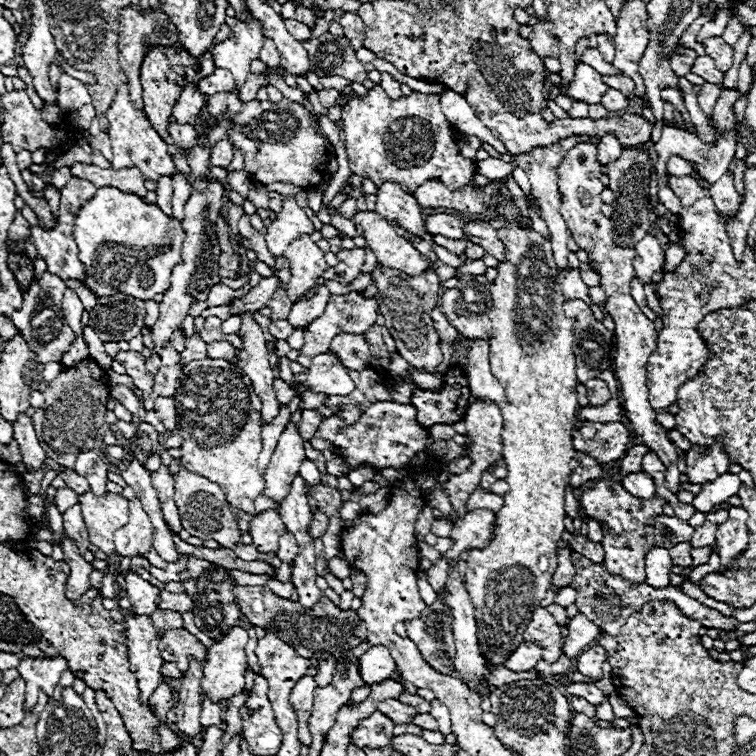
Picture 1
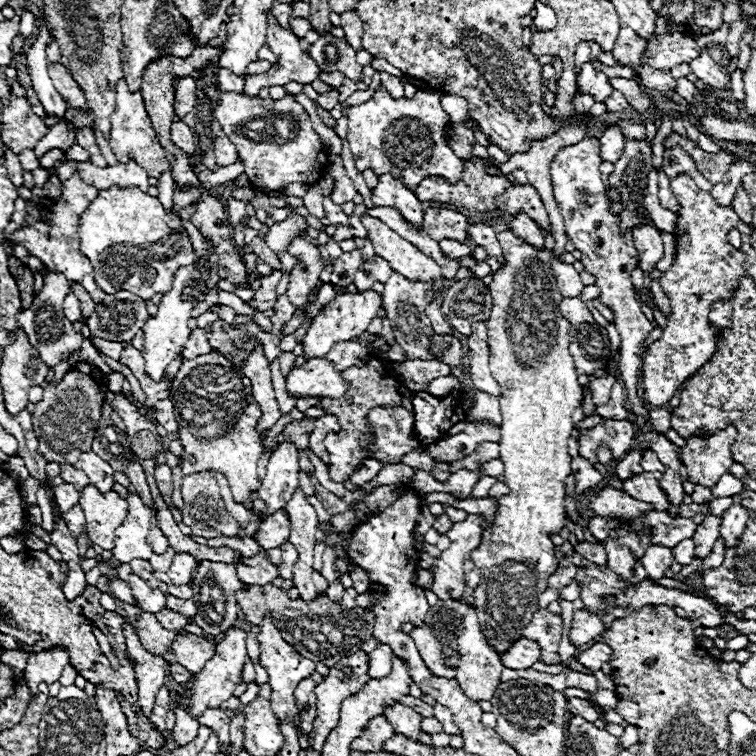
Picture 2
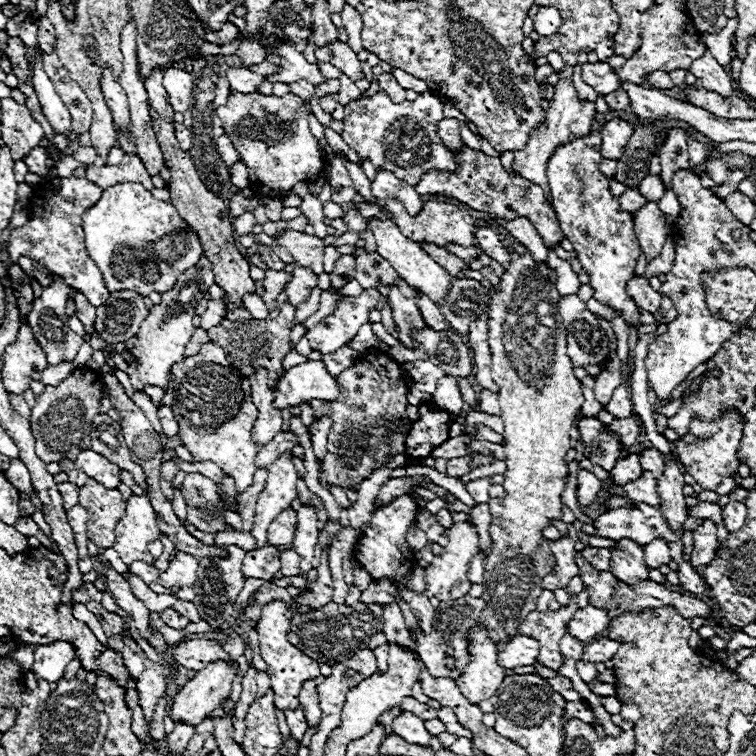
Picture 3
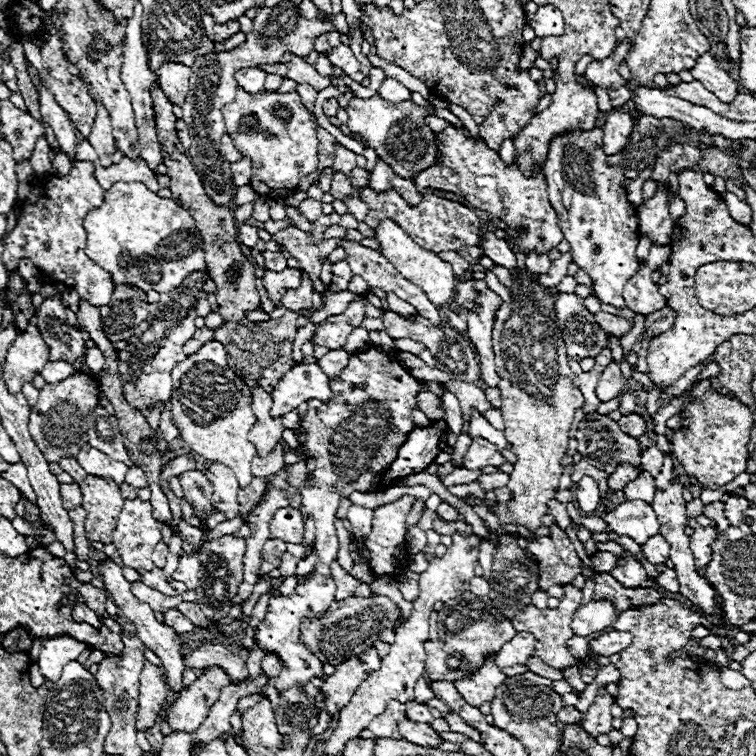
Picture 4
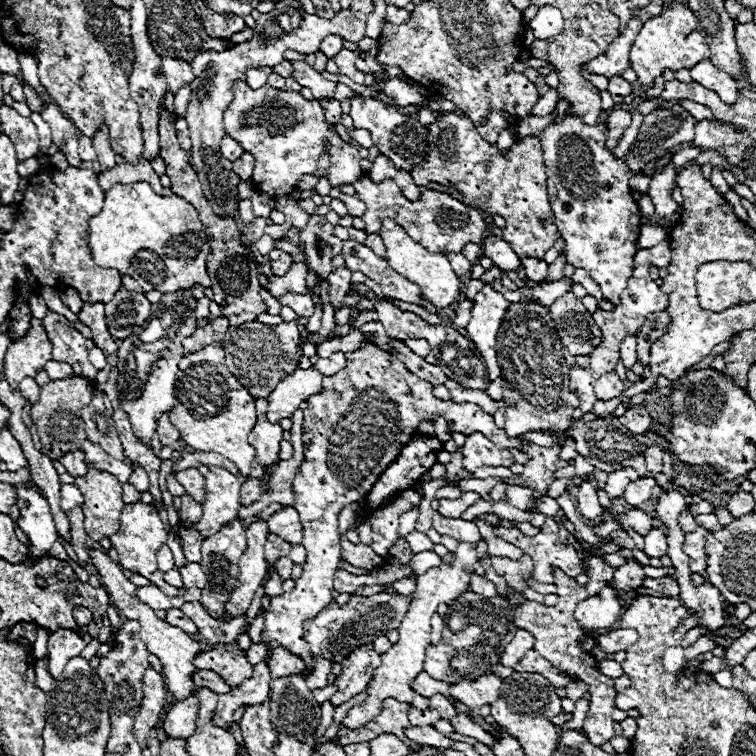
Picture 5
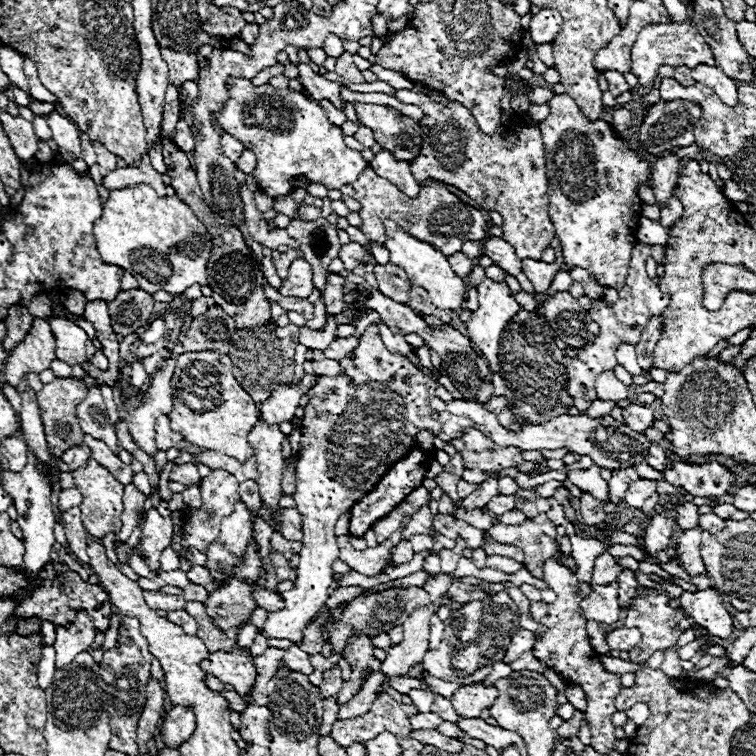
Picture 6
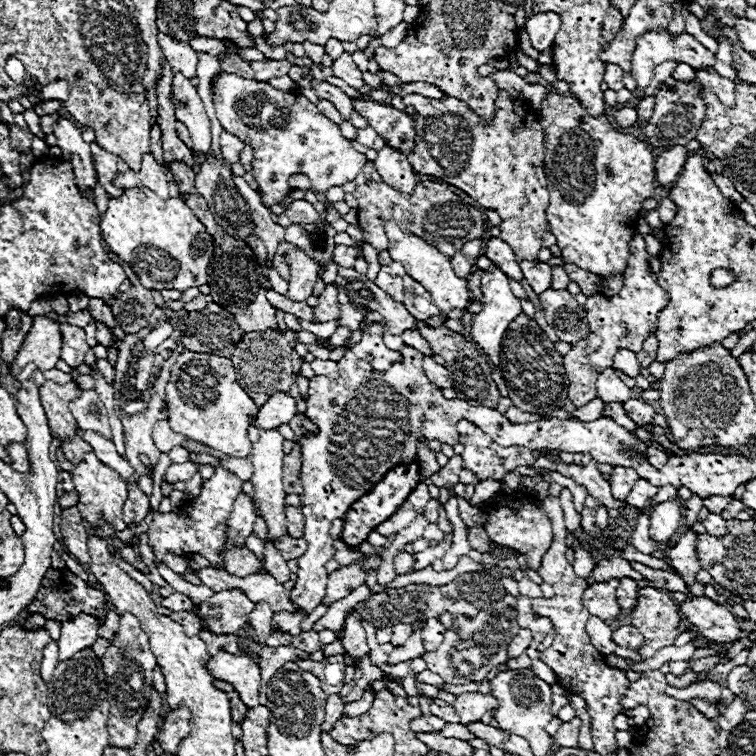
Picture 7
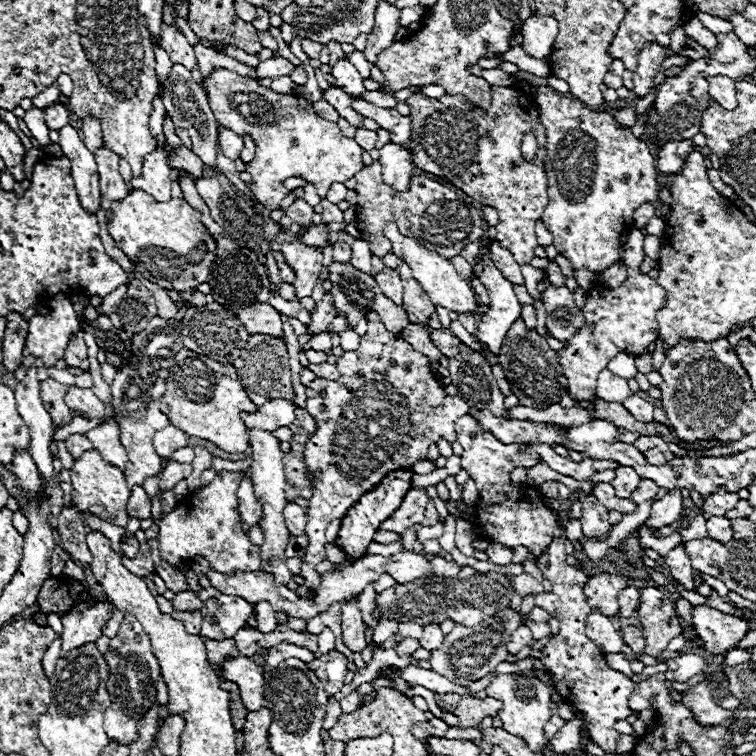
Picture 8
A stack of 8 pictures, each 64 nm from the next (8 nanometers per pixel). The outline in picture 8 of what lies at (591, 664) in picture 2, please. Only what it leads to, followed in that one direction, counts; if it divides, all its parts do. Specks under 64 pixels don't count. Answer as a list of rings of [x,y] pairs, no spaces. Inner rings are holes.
[[[624,626],[620,630],[624,642],[634,650],[634,652],[642,652],[644,646],[646,646],[646,640],[644,640],[644,634],[642,634],[642,628],[640,626]]]

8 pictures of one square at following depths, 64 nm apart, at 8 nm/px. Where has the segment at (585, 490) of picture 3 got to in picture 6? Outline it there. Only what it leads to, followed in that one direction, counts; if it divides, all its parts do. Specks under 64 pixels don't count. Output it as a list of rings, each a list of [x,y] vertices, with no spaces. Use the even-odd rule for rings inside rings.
[[[584,492],[584,496],[580,498],[580,516],[582,516],[582,524],[586,526],[600,526],[606,520],[606,512],[602,510],[602,504],[596,502],[588,492]]]

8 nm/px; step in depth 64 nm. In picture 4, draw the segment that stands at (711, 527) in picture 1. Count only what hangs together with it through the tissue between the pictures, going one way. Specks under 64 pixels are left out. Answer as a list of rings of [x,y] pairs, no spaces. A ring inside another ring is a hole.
[[[698,526],[694,530],[694,534],[690,536],[690,552],[694,556],[696,562],[696,570],[702,570],[704,566],[708,566],[712,554],[710,554],[710,544],[714,542],[716,532],[710,526]]]

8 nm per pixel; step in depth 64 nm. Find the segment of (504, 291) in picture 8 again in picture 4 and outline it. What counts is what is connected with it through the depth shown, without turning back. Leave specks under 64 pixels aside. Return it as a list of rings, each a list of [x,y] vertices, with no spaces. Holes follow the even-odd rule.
[[[490,288],[482,290],[476,298],[476,308],[468,316],[468,332],[466,336],[476,348],[480,366],[482,366],[482,380],[488,386],[498,384],[498,372],[494,364],[494,350],[492,350],[492,330],[496,312],[502,306],[502,298],[494,294]]]

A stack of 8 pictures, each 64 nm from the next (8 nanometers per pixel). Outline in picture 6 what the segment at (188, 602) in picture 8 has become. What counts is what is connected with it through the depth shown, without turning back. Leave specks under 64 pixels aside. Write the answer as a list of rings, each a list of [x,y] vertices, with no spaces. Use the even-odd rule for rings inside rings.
[[[144,590],[144,598],[152,608],[160,610],[184,610],[186,600],[182,594],[162,594],[156,590]]]

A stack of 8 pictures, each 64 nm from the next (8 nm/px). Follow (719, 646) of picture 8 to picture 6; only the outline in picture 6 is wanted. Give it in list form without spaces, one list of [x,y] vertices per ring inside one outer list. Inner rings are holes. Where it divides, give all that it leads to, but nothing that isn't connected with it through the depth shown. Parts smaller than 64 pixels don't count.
[[[716,590],[684,592],[680,596],[680,608],[702,628],[706,636],[730,638],[734,632],[734,618],[724,608]]]

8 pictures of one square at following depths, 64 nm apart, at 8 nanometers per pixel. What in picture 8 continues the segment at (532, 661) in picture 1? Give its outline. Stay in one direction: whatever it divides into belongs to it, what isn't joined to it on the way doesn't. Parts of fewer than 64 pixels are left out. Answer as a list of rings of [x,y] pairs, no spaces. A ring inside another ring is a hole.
[[[520,626],[518,630],[514,630],[512,632],[512,636],[510,636],[510,640],[506,642],[506,648],[508,648],[508,654],[516,654],[518,650],[522,650],[524,646],[528,646],[532,642],[532,632],[530,632],[530,628],[528,626]]]

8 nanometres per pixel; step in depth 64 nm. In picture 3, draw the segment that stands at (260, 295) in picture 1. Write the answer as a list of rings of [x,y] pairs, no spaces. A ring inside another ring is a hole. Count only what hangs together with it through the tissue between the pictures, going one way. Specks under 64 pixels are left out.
[[[266,270],[266,276],[264,276],[264,304],[268,310],[276,310],[276,302],[278,302],[278,296],[280,292],[286,288],[286,284],[292,280],[292,274],[286,272],[286,270]]]

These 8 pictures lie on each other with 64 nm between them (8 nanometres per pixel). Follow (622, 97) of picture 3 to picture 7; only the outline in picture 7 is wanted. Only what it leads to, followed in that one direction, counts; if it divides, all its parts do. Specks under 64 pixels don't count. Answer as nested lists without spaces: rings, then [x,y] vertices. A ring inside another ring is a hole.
[[[608,64],[608,66],[606,66],[604,82],[608,84],[610,90],[618,92],[620,88],[624,88],[624,84],[622,84],[622,72],[624,72],[624,70],[622,70],[620,66],[616,66],[616,64]]]

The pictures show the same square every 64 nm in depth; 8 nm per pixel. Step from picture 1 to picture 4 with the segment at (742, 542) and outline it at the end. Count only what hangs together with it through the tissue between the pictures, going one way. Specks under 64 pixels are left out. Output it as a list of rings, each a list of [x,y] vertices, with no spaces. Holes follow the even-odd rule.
[[[730,496],[726,500],[726,508],[724,508],[724,514],[730,520],[730,524],[740,524],[740,520],[744,518],[744,510],[748,510],[750,504],[752,502],[744,496]]]

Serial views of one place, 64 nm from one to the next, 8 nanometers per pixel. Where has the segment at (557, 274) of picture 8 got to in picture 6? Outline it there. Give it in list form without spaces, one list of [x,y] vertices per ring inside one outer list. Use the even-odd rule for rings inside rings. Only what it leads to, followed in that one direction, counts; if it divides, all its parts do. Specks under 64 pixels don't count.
[[[558,270],[552,284],[550,284],[550,288],[548,288],[548,294],[556,294],[556,290],[568,290],[570,284],[572,284],[572,278],[568,276],[568,272]]]

